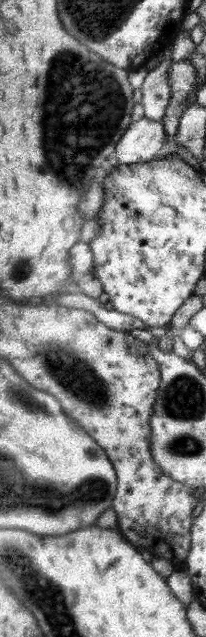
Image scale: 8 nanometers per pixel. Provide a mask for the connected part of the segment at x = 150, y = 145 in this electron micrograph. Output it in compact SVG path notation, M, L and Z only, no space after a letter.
M147 119L130 123L116 145L116 159L119 164L130 164L155 160L164 151L167 135L161 122Z

